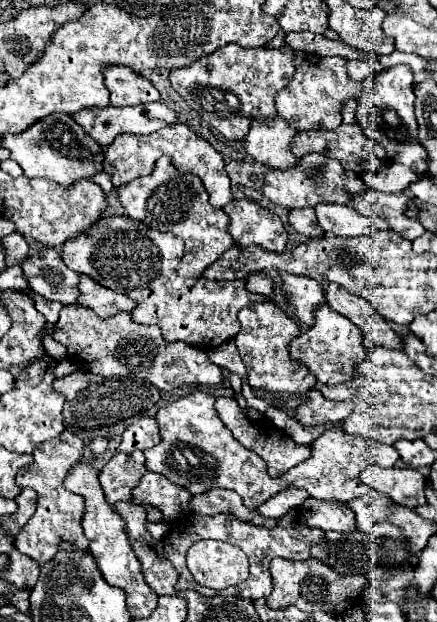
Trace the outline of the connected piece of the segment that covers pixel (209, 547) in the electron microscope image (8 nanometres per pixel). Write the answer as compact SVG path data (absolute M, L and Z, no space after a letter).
M198 541L188 550L188 570L198 584L220 590L248 578L248 556L222 541Z

